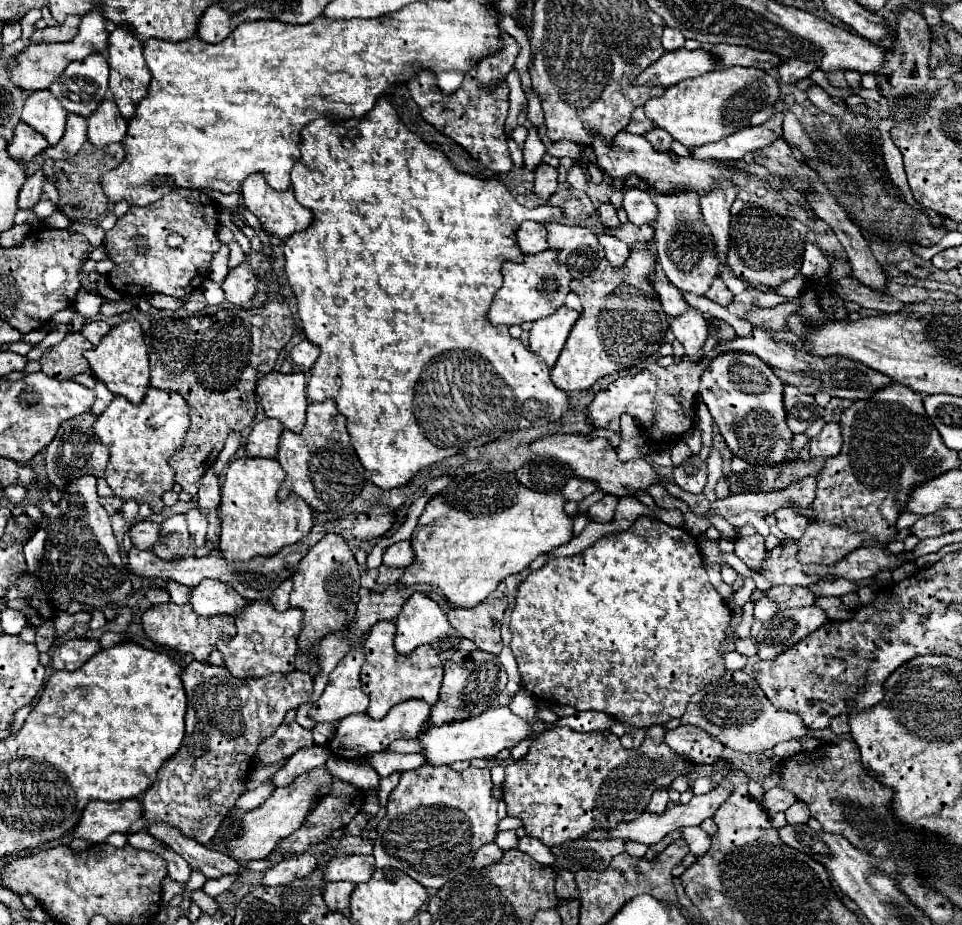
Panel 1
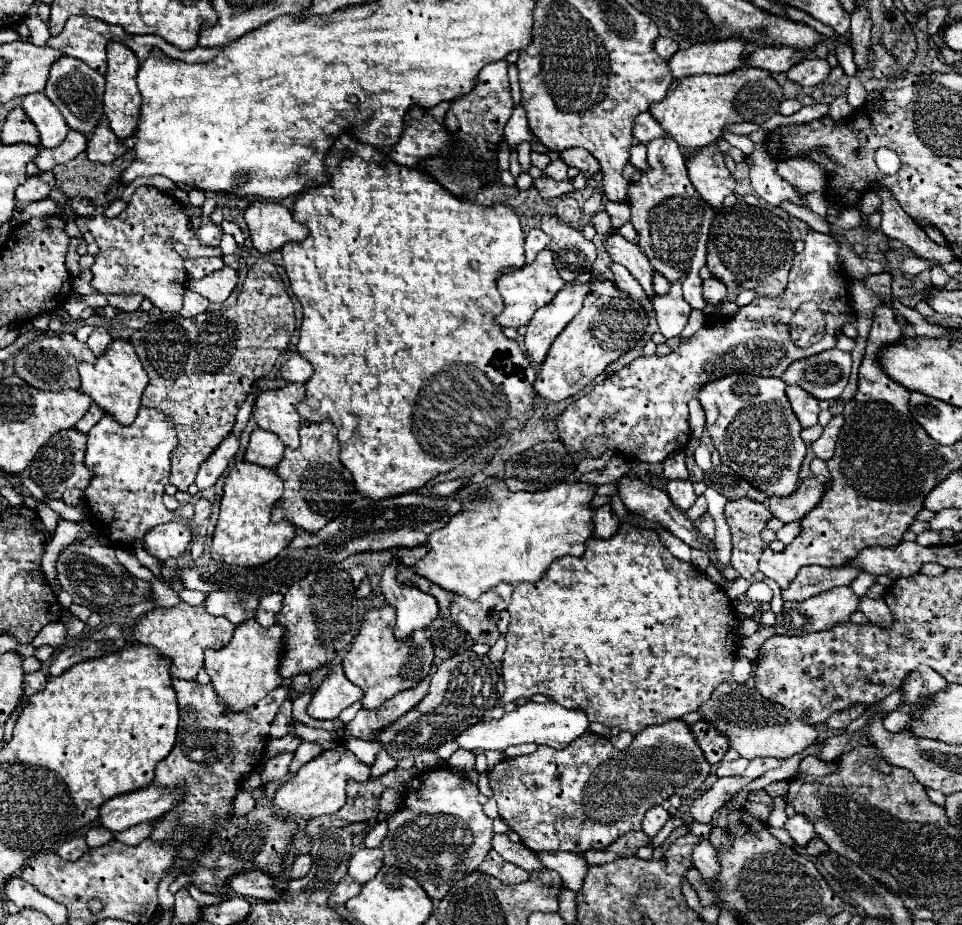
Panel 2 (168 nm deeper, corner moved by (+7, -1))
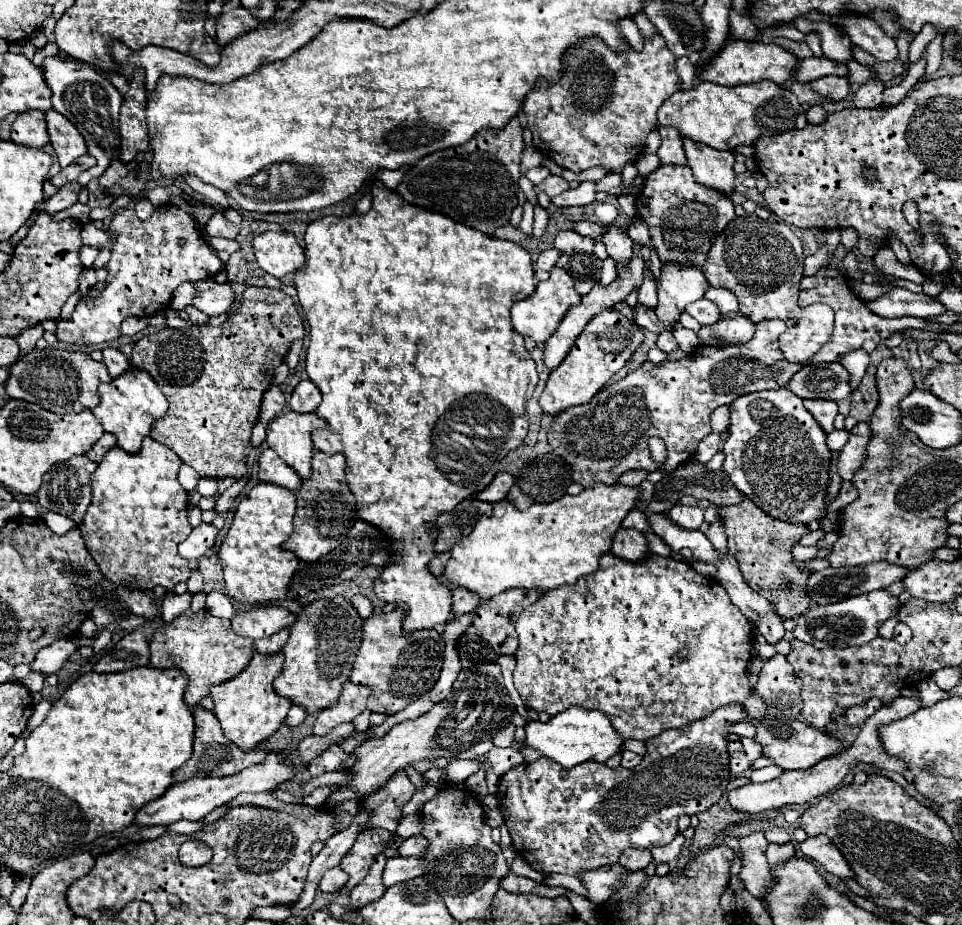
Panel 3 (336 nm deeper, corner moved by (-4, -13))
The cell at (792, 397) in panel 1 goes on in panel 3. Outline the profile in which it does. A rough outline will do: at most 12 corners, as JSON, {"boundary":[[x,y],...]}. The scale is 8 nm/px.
{"boundary":[[805,399],[805,409],[825,433],[831,433],[837,403]]}

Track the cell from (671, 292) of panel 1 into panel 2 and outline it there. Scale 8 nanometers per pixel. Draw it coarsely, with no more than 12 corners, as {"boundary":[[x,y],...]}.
{"boundary":[[620,233],[604,239],[614,263],[624,265],[652,297],[654,269],[638,245]]}

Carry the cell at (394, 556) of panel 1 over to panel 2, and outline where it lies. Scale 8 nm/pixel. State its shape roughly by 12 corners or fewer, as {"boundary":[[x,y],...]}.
{"boundary":[[426,545],[398,549],[400,563],[414,567],[428,553]]}

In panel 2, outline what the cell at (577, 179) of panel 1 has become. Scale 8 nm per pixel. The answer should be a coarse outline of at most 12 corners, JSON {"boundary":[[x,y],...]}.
{"boundary":[[562,159],[552,161],[544,175],[554,181],[568,179],[568,167]]}

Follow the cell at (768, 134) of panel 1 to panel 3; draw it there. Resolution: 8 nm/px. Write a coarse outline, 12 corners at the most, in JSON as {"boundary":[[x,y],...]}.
{"boundary":[[821,105],[803,111],[807,123],[823,123],[827,113]]}

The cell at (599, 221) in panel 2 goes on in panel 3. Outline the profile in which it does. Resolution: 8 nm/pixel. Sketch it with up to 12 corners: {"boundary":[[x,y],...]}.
{"boundary":[[579,221],[575,231],[579,235],[601,239],[603,225],[593,221]]}

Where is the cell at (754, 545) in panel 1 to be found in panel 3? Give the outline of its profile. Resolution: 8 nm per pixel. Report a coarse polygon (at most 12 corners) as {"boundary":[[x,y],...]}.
{"boundary":[[749,499],[719,507],[729,551],[783,619],[811,607],[791,547],[801,523]]}

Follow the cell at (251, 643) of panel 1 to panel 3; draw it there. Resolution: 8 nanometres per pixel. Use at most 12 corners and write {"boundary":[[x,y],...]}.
{"boundary":[[255,651],[211,687],[223,733],[247,751],[273,735],[291,701],[273,679],[283,653]]}

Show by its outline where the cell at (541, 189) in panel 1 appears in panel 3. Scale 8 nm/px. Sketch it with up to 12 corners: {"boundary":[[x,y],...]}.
{"boundary":[[585,181],[551,199],[557,207],[589,205],[595,201],[595,183]]}

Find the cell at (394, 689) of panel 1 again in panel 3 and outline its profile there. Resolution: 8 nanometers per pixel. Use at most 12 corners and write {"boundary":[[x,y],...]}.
{"boundary":[[403,611],[373,613],[351,681],[395,715],[431,691],[445,641],[403,635]]}

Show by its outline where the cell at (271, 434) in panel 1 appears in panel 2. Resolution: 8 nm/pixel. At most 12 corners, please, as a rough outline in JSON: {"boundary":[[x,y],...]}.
{"boundary":[[254,429],[244,459],[274,469],[284,445],[270,431]]}

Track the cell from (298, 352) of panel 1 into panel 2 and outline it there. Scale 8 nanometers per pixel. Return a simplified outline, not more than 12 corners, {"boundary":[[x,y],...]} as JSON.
{"boundary":[[298,353],[280,369],[286,383],[304,385],[314,373]]}

